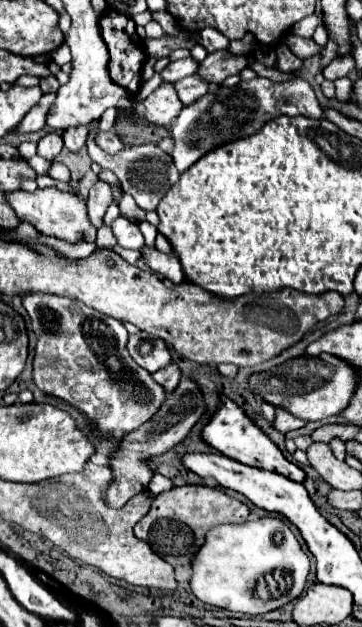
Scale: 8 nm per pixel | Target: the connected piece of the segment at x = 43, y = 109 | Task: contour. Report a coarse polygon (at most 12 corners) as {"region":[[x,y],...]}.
{"region":[[43,95],[17,125],[17,133],[45,127],[45,117],[55,95]]}

